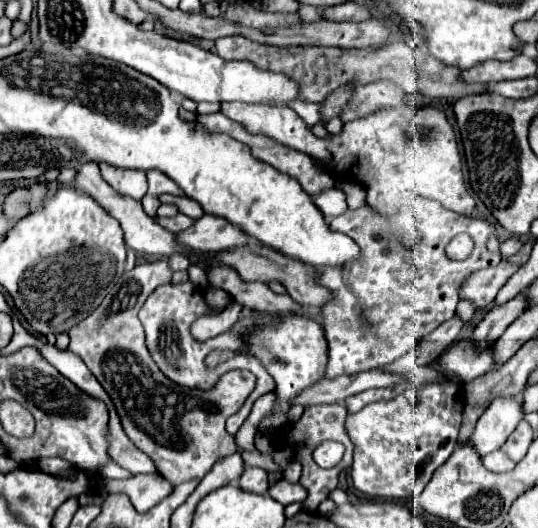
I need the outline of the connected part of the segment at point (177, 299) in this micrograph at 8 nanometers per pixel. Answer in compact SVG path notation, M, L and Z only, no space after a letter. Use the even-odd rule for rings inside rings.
M186 282L186 284L164 284L160 288L156 288L146 304L142 306L140 310L140 322L144 326L144 332L146 332L146 346L150 350L150 356L154 358L154 362L158 364L158 368L162 370L162 374L166 378L170 378L172 382L176 382L178 386L184 386L184 388L198 388L198 390L210 390L210 386L214 386L214 378L220 378L224 372L228 370L234 370L234 368L244 368L244 370L250 370L252 374L256 374L258 382L256 382L256 388L254 392L248 396L248 402L242 406L240 412L236 412L232 418L230 418L230 426L226 426L228 434L236 434L240 430L240 426L244 424L244 420L248 418L250 410L252 410L252 404L258 400L258 396L272 392L276 388L276 383L272 376L264 370L264 366L260 366L260 362L256 362L256 358L252 356L234 356L230 360L226 360L224 364L216 366L216 368L204 368L204 360L206 356L212 352L212 350L236 350L242 346L242 336L248 334L256 324L262 324L264 318L256 318L252 314L244 316L244 318L238 318L238 322L232 326L232 330L212 338L212 340L206 340L206 342L198 342L192 338L190 334L190 324L204 316L204 314L212 314L210 308L204 304L204 298L202 294L194 288L192 282Z

